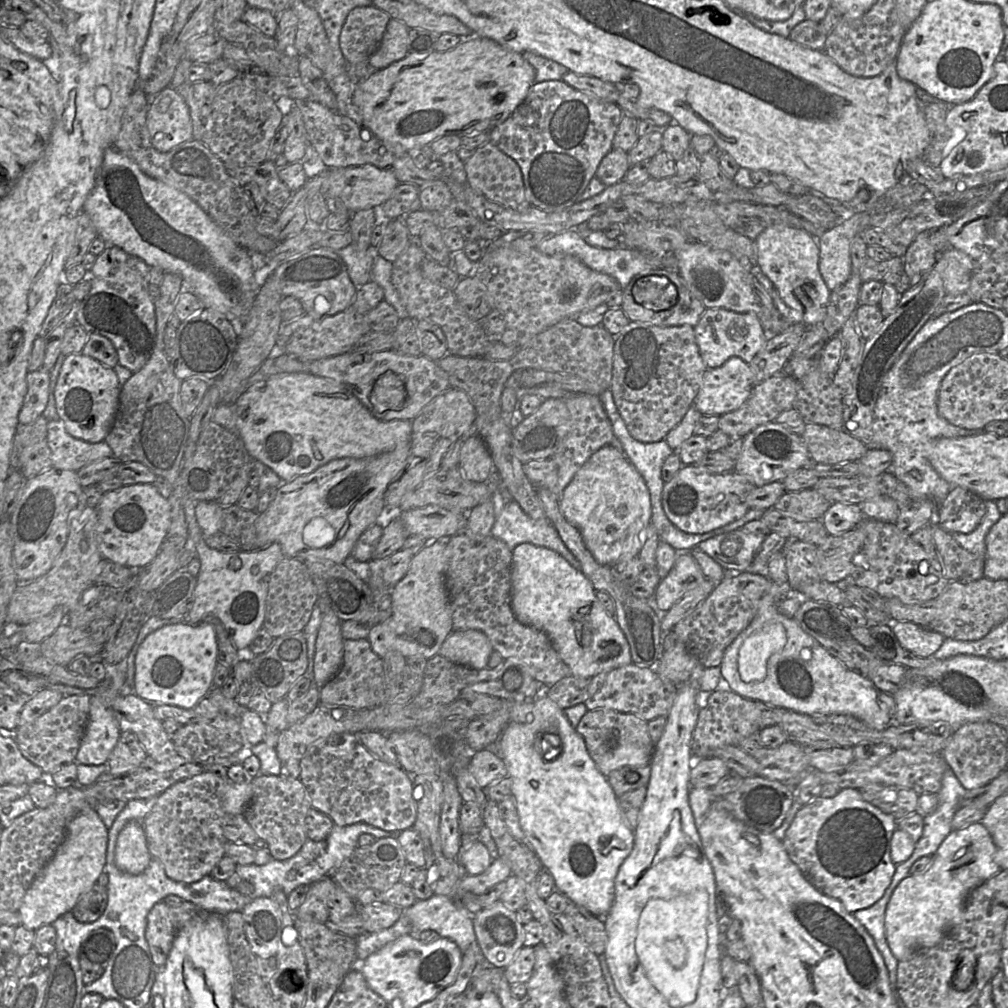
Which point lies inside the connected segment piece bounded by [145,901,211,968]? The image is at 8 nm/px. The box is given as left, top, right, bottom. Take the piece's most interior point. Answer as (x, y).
(164, 922)

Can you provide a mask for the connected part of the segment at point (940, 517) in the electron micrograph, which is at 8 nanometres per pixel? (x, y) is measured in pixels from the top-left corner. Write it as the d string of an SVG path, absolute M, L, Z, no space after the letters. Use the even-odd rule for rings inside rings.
M956 486L939 506L934 522L950 533L970 533L981 523L985 513L985 499Z

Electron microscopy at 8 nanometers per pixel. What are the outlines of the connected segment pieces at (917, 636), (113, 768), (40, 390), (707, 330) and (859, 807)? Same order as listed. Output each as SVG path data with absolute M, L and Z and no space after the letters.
M893 621L892 629L903 648L919 657L932 656L945 637L910 621Z
M122 731L112 750L108 765L112 775L121 775L137 768L148 756L136 735Z
M36 370L26 376L27 392L18 414L18 424L30 424L42 415L49 396L50 372Z
M723 307L706 308L693 328L700 355L707 368L720 367L732 356L740 357L749 364L768 339L754 313L739 313Z
M846 788L834 797L819 796L805 804L782 843L812 886L855 913L879 901L891 883L897 865L891 860L890 845L897 827L897 820L864 800L860 790Z

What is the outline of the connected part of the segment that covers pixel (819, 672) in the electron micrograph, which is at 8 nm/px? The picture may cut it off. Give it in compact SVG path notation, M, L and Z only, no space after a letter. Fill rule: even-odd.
M782 550L768 562L766 576L773 582L768 594L759 605L751 623L726 648L721 664L721 674L730 689L744 698L761 701L787 710L808 715L850 714L876 730L886 729L891 718L881 708L878 692L866 676L847 668L832 656L815 638L807 634L799 624L778 610L779 602L791 595L788 583L785 555Z

